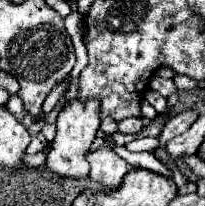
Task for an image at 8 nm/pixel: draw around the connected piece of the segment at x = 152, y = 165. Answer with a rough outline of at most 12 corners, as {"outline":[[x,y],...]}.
{"outline":[[107,143],[131,166],[172,178],[171,170],[148,151],[129,152]]}

